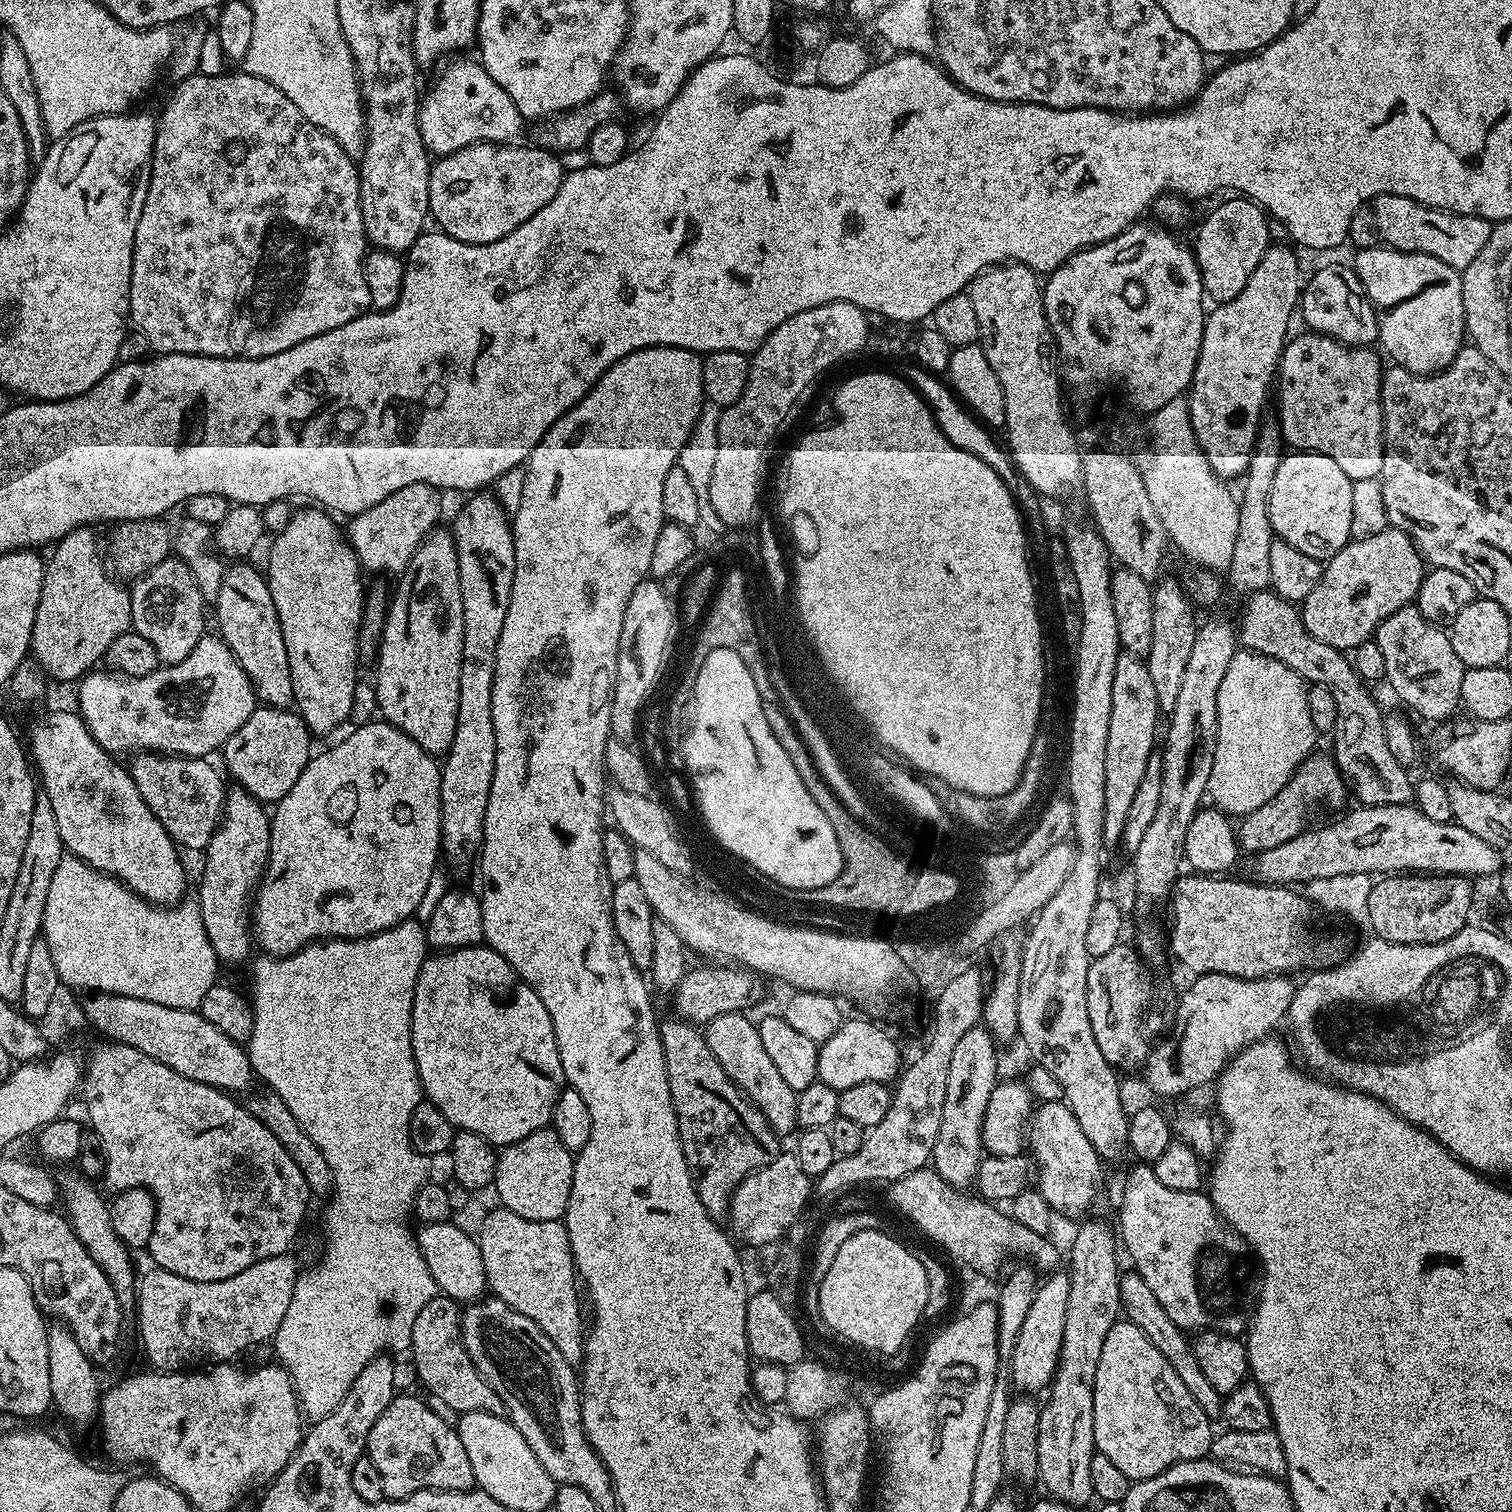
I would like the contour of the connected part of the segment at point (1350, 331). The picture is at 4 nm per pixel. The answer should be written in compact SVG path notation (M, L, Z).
M1328 264L1320 268L1312 277L1307 277L1302 288L1302 295L1298 305L1299 311L1304 312L1304 320L1309 329L1314 332L1321 332L1324 336L1332 336L1341 344L1353 346L1372 346L1377 343L1380 334L1380 321L1378 313L1368 301L1368 295L1364 292L1364 283L1358 278L1355 267L1344 264Z

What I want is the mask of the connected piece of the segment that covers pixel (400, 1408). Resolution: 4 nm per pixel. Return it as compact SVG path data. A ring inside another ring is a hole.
M393 1395L390 1406L374 1422L366 1441L366 1454L382 1473L389 1500L407 1500L415 1492L470 1492L477 1487L470 1460L457 1429L447 1424L416 1396Z

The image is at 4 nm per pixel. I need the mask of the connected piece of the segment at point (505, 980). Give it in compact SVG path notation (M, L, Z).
M487 946L475 948L453 948L441 951L439 954L432 954L425 959L420 967L418 982L412 999L412 1049L414 1050L414 1062L420 1075L420 1086L423 1095L452 1124L453 1129L473 1132L482 1138L489 1140L493 1146L513 1144L526 1134L534 1134L539 1128L549 1127L552 1119L552 1111L556 1100L565 1087L566 1081L562 1070L562 1058L558 1058L558 1042L554 1034L554 1022L550 1022L550 1014L546 1006L542 1006L542 998L534 994L534 990L525 980L520 979L517 972L512 969L510 962L502 954Z

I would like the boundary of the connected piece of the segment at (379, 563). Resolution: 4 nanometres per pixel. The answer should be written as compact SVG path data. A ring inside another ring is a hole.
M428 484L402 486L402 490L394 490L378 506L370 506L370 510L362 510L351 517L346 524L346 539L356 551L356 559L361 569L372 572L403 573L416 549L437 527L440 520L440 496L437 489Z

